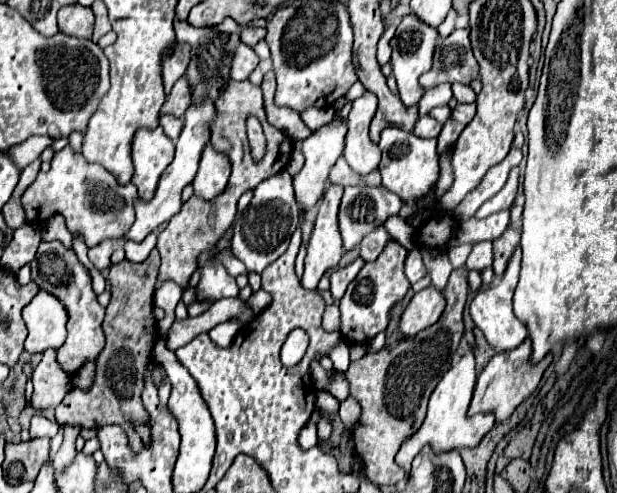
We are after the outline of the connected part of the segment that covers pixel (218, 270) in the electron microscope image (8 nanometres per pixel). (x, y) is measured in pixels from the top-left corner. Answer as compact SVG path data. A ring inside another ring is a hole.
M227 230L227 236L223 236L223 240L219 242L219 246L211 252L201 254L199 266L201 270L201 280L199 280L199 294L197 300L219 300L219 298L229 298L229 296L239 296L239 286L235 282L235 278L231 274L227 274L227 270L219 264L209 264L211 254L223 250L225 246L229 246L229 236L231 230Z

